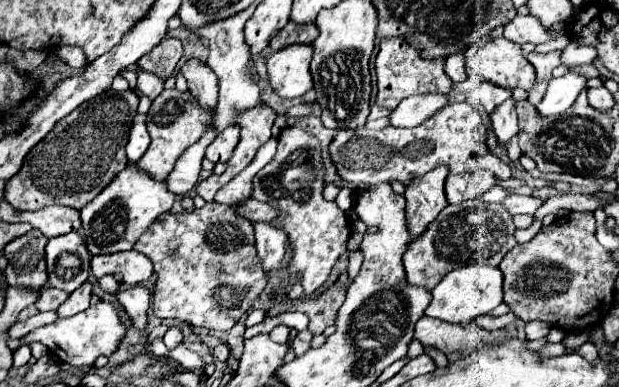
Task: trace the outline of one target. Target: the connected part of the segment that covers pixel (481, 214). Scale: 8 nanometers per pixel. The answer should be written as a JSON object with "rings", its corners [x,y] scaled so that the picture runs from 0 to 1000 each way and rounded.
{"rings":[[[782,514],[724,530],[704,571],[695,576],[695,592],[688,592],[688,602],[656,643],[653,695],[659,731],[698,752],[701,736],[708,736],[708,726],[730,695],[763,680],[808,685],[811,664],[830,638],[830,576],[808,525],[792,525],[792,540],[779,540],[775,519]]]}

